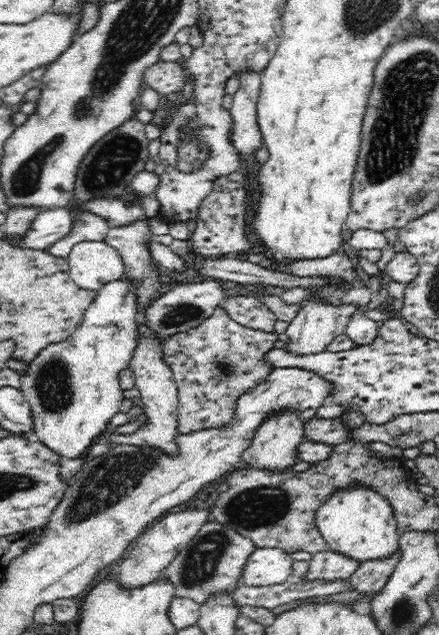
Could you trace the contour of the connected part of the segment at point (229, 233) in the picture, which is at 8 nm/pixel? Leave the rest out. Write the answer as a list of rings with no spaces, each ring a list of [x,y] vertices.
[[[220,177],[212,183],[212,190],[200,205],[196,218],[196,230],[189,236],[191,252],[203,257],[222,257],[224,254],[246,253],[254,246],[246,234],[246,188],[242,182],[231,182]]]

